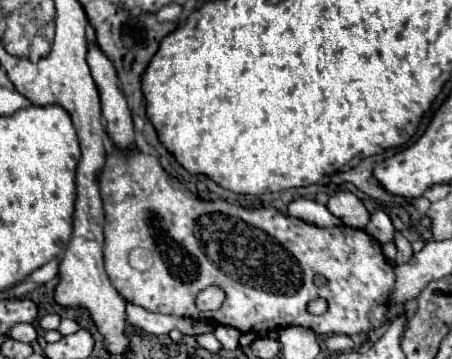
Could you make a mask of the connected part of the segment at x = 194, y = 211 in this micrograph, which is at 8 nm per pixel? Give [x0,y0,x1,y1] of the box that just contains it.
[100,147,394,337]

